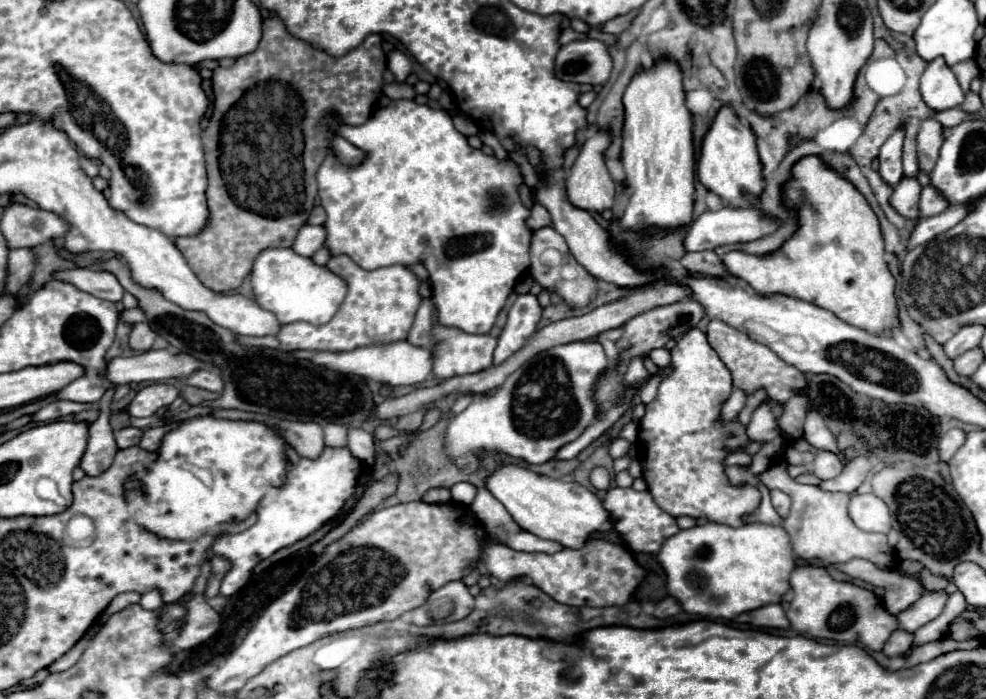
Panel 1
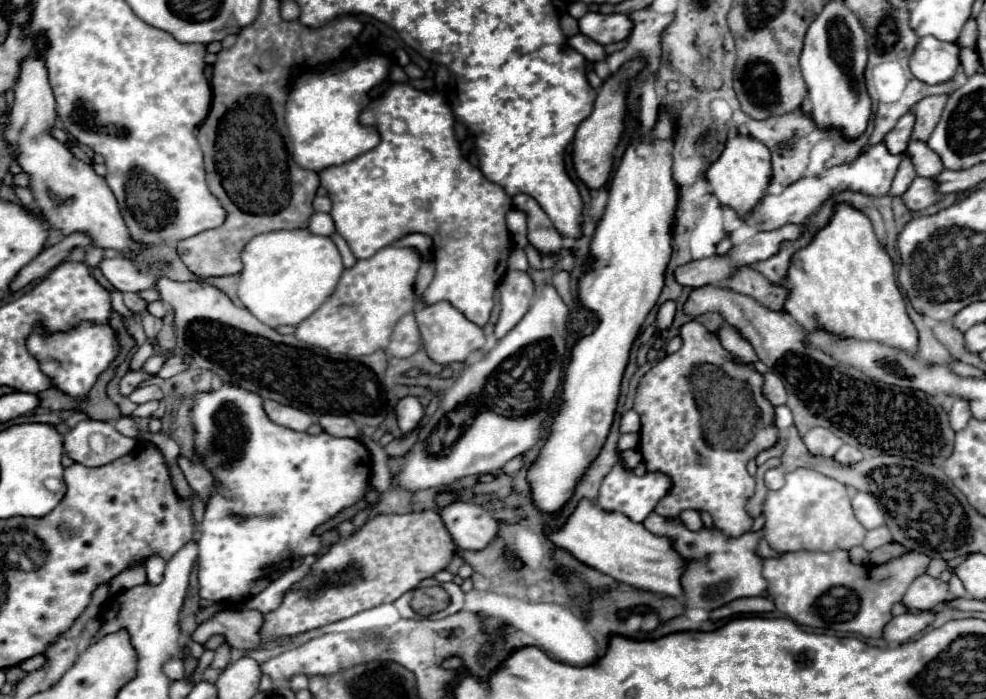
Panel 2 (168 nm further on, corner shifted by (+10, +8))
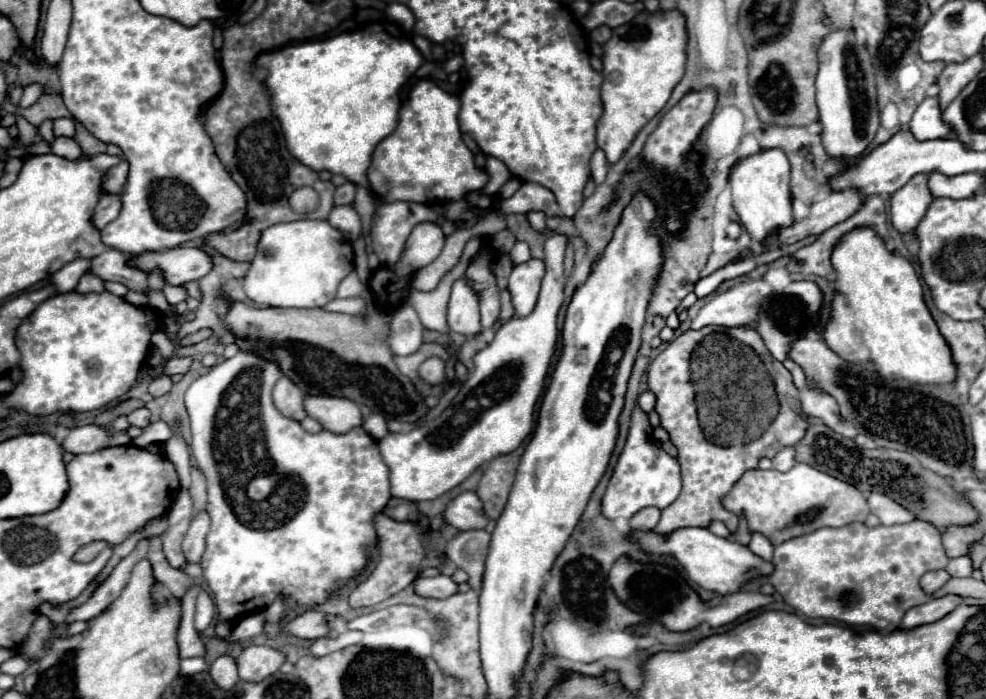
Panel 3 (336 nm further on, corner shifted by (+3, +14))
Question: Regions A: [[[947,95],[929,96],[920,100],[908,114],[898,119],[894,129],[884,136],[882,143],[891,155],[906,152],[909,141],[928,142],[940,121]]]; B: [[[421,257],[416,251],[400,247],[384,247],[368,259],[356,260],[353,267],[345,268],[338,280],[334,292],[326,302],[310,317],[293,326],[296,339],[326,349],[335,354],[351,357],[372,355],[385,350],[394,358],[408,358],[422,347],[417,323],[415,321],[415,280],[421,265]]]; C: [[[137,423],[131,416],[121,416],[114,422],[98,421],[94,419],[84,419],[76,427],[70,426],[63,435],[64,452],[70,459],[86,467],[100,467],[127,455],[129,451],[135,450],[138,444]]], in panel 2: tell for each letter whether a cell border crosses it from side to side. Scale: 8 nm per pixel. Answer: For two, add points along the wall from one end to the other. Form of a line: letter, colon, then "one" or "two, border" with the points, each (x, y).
A: two, border (910, 111), (914, 116), (910, 134), (911, 139)
B: two, border (412, 312), (407, 312), (395, 324), (386, 351)
C: two, border (113, 422), (113, 426), (122, 434), (136, 438)

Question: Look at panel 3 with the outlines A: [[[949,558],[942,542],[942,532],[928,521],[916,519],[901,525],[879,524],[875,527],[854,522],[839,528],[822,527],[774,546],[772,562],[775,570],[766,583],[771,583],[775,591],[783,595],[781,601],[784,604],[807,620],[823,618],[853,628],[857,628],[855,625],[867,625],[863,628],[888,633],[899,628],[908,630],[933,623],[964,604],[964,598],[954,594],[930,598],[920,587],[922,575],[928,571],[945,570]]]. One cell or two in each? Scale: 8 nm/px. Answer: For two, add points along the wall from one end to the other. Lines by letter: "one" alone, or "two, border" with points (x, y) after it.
A: two, border (930, 598), (913, 606), (906, 612), (901, 619), (902, 627)

